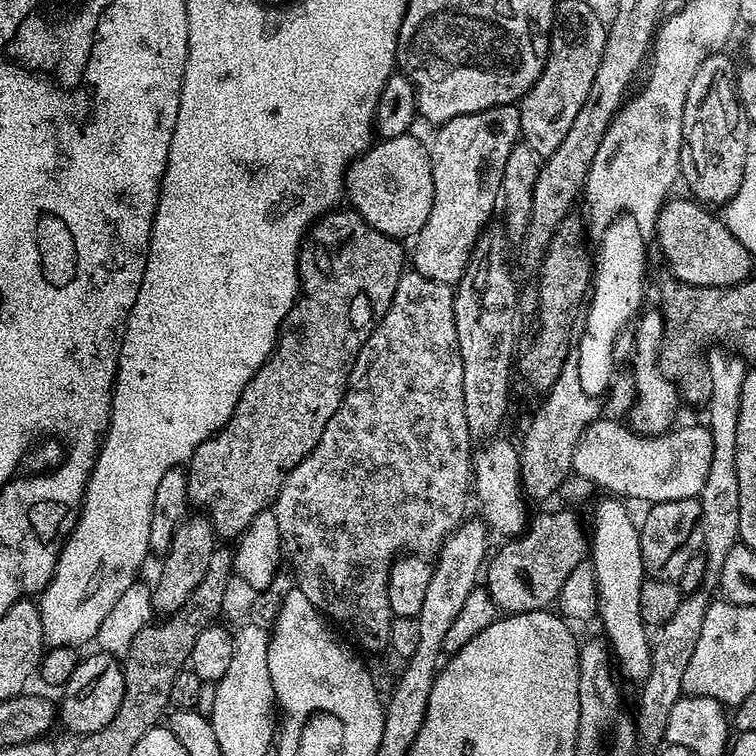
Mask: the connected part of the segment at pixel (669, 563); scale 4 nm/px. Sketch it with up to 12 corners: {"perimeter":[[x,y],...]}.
{"perimeter":[[682,498],[639,521],[644,571],[679,581],[703,549],[703,508]]}

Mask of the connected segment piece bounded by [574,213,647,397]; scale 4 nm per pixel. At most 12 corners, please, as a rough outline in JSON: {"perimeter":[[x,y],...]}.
{"perimeter":[[633,216],[599,240],[574,355],[603,397],[616,344],[641,311],[647,239]]}

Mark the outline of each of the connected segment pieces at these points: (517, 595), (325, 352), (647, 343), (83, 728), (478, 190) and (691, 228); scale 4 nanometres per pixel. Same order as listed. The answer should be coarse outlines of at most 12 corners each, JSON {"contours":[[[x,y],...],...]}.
{"contours":[[[574,513],[533,515],[487,561],[504,614],[555,605],[586,532]],[[354,210],[312,272],[188,499],[241,537],[318,446],[406,248]],[[639,317],[634,338],[633,432],[677,423],[682,397],[661,368],[664,317]],[[85,655],[62,689],[58,720],[102,730],[122,706],[121,661]],[[516,104],[455,116],[430,140],[440,216],[498,200]],[[695,199],[665,200],[654,239],[675,279],[730,288],[753,253]]]}

